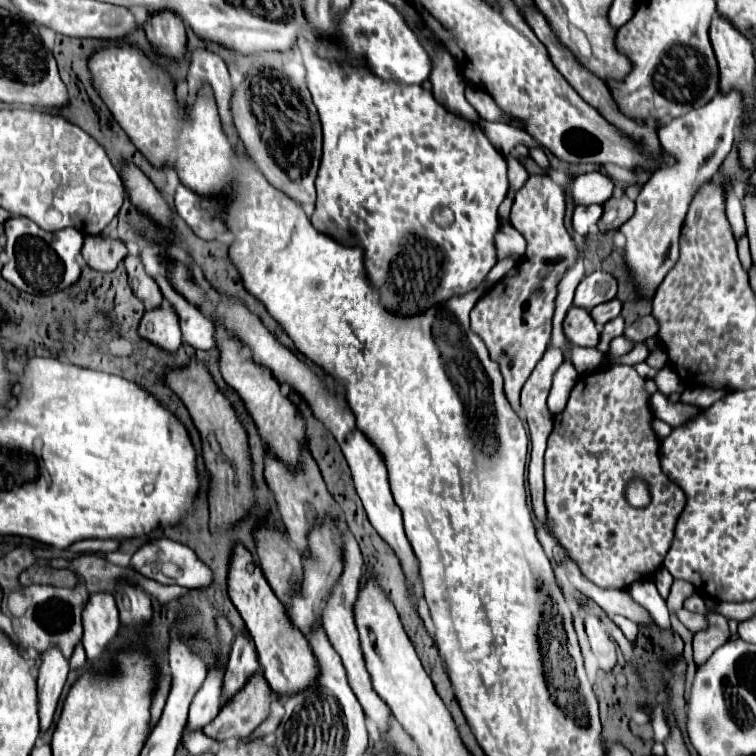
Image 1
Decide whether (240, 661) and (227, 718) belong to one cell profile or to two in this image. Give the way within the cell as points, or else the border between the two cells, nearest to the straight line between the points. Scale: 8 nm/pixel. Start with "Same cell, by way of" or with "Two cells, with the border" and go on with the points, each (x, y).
Two cells, with the border (223, 701), (228, 701), (232, 696), (235, 696), (236, 692), (239, 692), (244, 687), (248, 678), (261, 669)

